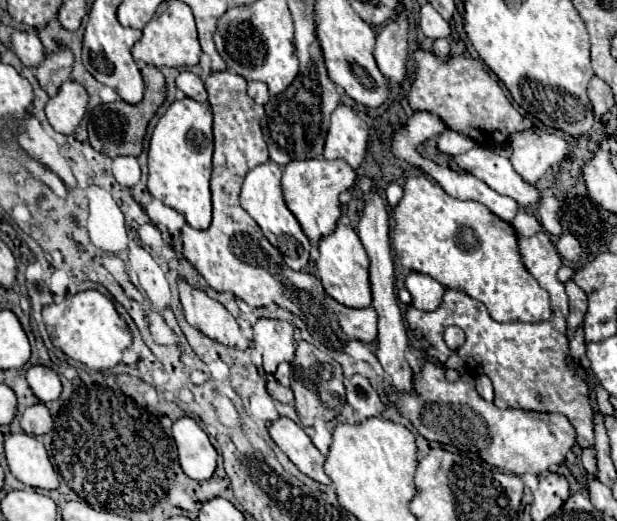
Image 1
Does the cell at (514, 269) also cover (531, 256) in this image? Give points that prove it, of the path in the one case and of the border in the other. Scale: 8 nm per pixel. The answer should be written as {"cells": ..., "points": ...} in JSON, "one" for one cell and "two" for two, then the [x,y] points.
{"cells":"two","points":[[519,236],[517,243],[522,262],[527,267],[528,272],[538,281],[538,284],[548,291],[552,307],[551,320],[537,324],[528,324]]}

